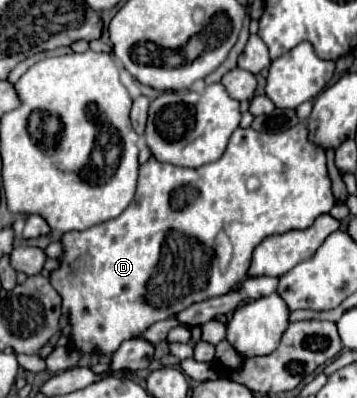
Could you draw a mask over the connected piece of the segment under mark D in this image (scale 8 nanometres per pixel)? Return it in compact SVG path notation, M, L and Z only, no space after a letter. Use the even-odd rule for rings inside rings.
M299 122L299 126L293 126L291 130L285 130L283 134L265 134L265 132L255 132L253 128L237 128L229 138L225 154L217 162L211 162L211 164L205 164L199 168L181 168L181 166L173 166L173 164L163 164L151 156L139 168L139 182L137 182L135 198L121 216L111 218L107 222L101 222L99 226L87 228L83 232L67 232L61 236L63 252L59 256L59 268L55 268L49 274L49 282L57 290L57 294L61 296L61 312L69 316L69 324L71 324L69 340L75 342L83 354L99 354L99 356L113 354L121 346L121 342L131 340L131 338L139 338L151 324L165 320L165 318L171 318L195 302L227 294L237 282L241 282L247 276L253 250L255 250L255 246L259 246L261 240L265 240L269 234L283 234L283 232L295 230L295 228L305 230L315 222L317 216L329 212L333 206L335 206L335 198L331 192L331 180L327 176L325 150L319 146L311 146L311 142L307 142L307 126L301 122ZM173 194L179 194L185 198L185 204L183 204L185 210L173 206Z

